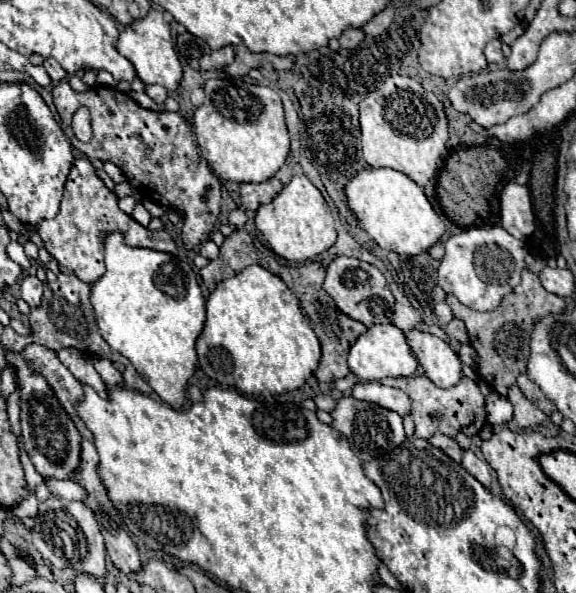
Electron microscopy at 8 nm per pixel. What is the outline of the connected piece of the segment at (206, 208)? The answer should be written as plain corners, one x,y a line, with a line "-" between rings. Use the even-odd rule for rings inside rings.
66,80
52,88
52,96
62,120
62,130
76,150
86,154
90,160
114,162
142,198
164,208
180,210
186,216
182,224
182,244
186,250
210,240
208,234
216,226
222,202
220,180
212,174
210,166
202,162
192,128
180,112
146,110
128,94
108,86
92,86
90,90
78,94
-
78,106
86,106
92,114
92,140
88,144
80,142
70,128

